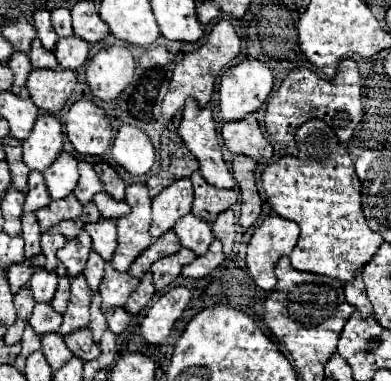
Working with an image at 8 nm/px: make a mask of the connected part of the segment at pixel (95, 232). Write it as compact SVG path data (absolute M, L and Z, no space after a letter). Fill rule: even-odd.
M100 218L98 222L88 222L84 230L92 238L92 248L104 258L110 260L116 248L116 220Z

